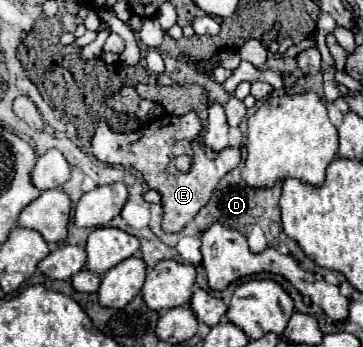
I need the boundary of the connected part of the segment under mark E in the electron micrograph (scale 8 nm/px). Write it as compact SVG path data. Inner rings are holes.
M189 112L183 116L171 116L165 114L165 120L153 120L153 124L147 124L131 134L119 134L115 130L109 128L109 124L105 124L103 120L97 124L95 136L91 140L93 146L93 156L105 164L111 166L127 166L127 168L135 168L143 174L145 182L149 188L157 190L161 194L161 204L165 210L163 216L163 232L181 232L185 228L185 224L209 202L213 188L217 186L217 182L233 168L237 168L239 160L241 160L241 152L239 148L225 148L221 150L213 160L211 158L193 158L191 160L191 168L185 174L169 174L167 166L169 166L169 156L167 150L171 148L171 144L175 140L187 138L187 140L197 140L199 138L199 130L201 130L201 122L199 118Z

